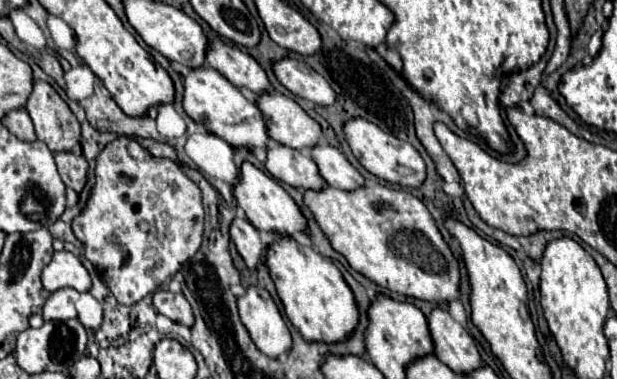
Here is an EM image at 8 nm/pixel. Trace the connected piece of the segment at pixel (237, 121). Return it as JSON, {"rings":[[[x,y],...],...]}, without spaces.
{"rings":[[[211,67],[191,69],[189,75],[185,75],[183,83],[185,83],[183,107],[195,123],[201,123],[213,135],[219,135],[221,139],[231,143],[231,147],[245,147],[245,149],[267,149],[269,147],[271,139],[267,135],[267,125],[265,125],[263,113],[259,111],[257,103],[247,99],[221,73],[217,73]]]}

